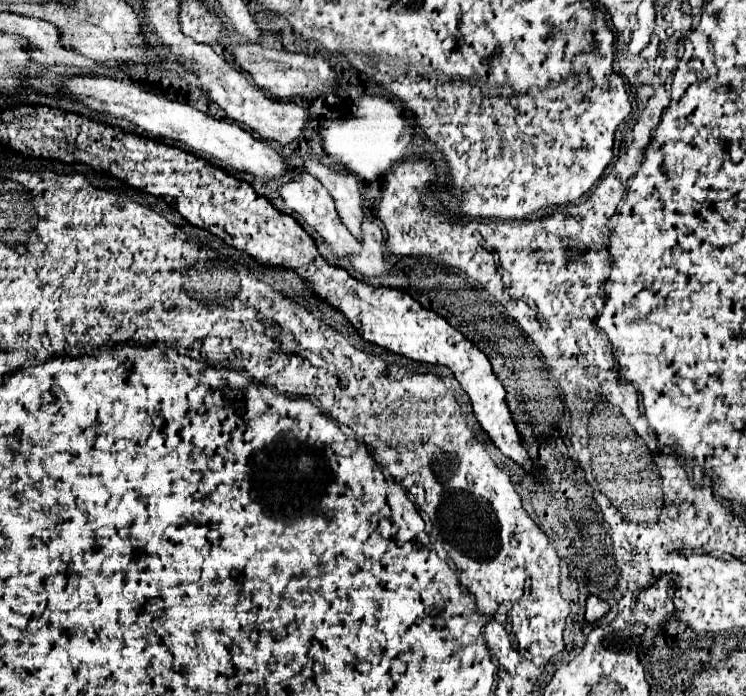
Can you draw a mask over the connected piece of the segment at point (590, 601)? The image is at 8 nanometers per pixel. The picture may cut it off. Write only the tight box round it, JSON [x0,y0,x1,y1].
[585,596,609,622]

